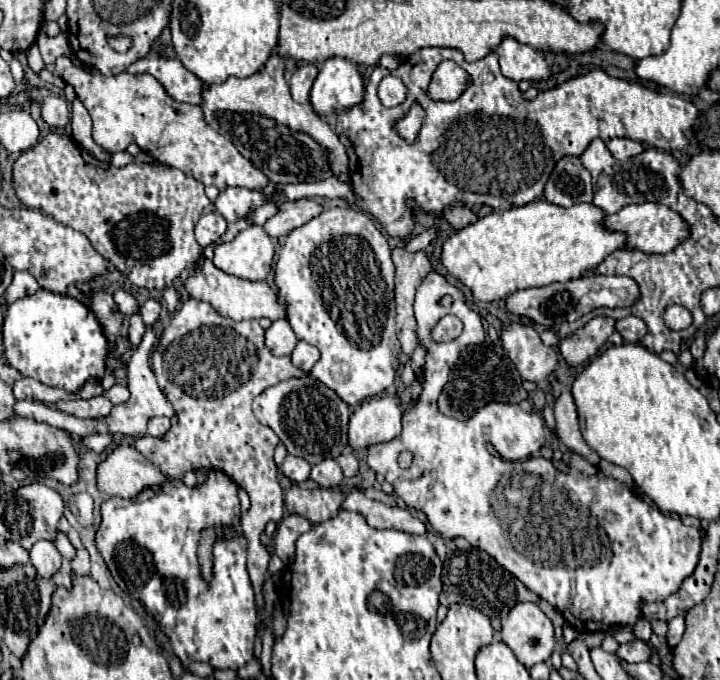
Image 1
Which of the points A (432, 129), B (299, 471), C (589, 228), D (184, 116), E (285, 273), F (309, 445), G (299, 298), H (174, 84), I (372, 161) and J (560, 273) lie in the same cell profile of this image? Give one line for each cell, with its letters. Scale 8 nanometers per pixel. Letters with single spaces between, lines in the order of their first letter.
A I
B
C J
D
E G
F
H

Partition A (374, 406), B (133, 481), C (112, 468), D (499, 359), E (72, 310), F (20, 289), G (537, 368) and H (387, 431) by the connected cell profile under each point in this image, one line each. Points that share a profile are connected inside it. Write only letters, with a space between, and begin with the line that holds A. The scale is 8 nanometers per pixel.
A H
B C
D
E
F
G

